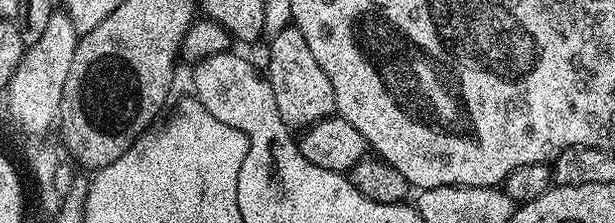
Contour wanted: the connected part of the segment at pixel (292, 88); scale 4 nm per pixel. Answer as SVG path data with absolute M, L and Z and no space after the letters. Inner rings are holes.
M289 26L274 34L267 43L266 79L270 90L274 90L274 102L278 105L278 114L282 114L285 126L290 130L303 130L333 115L336 112L334 86L330 86L326 70L318 66L318 58L314 58L306 38L302 38L302 30Z

